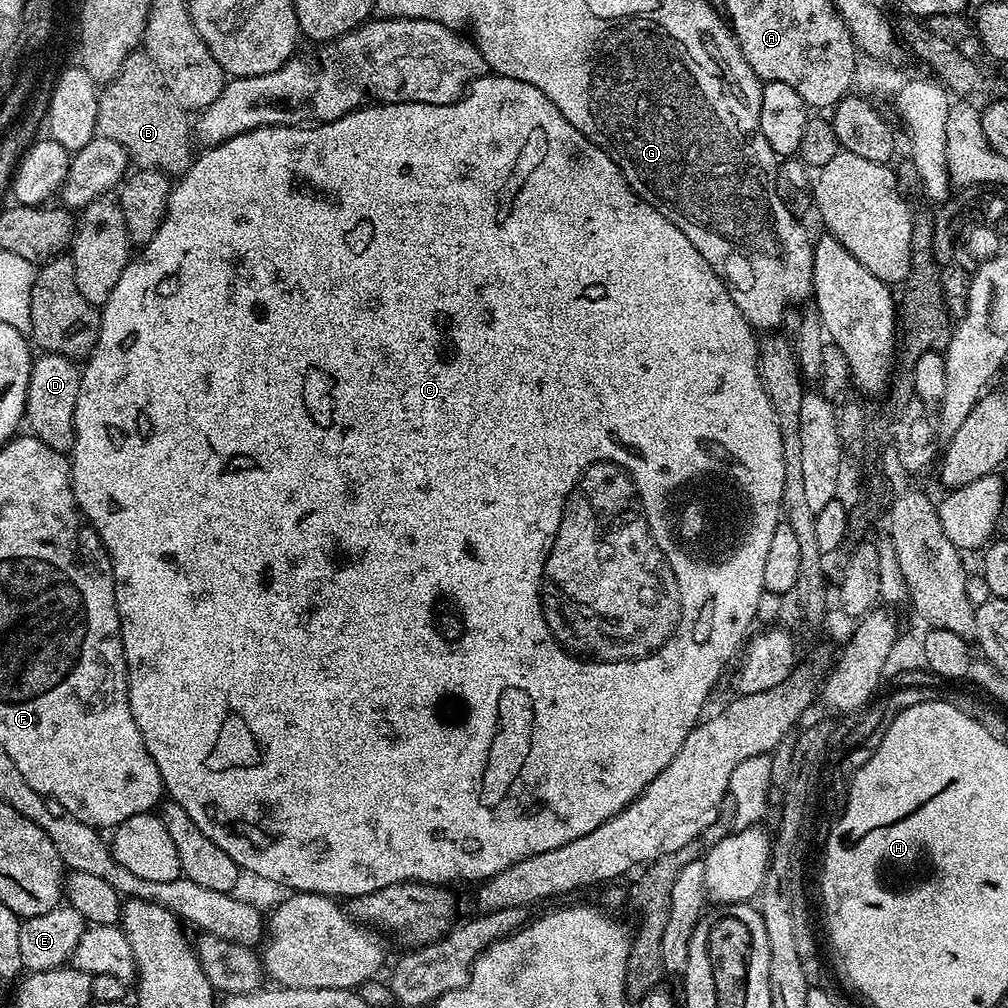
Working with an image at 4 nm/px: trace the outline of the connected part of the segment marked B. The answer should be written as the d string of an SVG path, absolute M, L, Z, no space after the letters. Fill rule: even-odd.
M137 50L128 55L126 62L122 62L116 77L103 85L99 97L98 118L96 119L96 131L99 135L110 138L110 142L118 142L127 150L131 161L137 167L159 167L172 178L179 178L188 172L194 159L194 151L192 152L190 146L192 140L190 120L188 124L189 113L176 105L169 85L162 79L154 62L143 50Z

